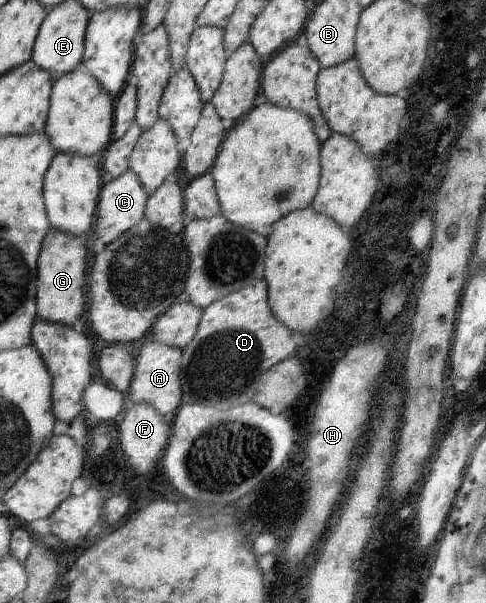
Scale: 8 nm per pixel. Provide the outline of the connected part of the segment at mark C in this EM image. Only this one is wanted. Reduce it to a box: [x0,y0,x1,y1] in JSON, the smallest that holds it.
[91,170,150,247]

